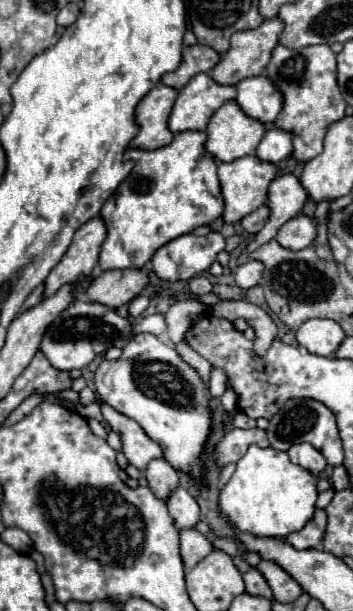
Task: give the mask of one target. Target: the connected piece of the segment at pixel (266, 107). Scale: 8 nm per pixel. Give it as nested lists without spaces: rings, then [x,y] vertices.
[[[267,76],[245,78],[243,82],[237,82],[235,88],[235,102],[239,104],[239,108],[261,124],[271,124],[283,108],[283,96]]]

